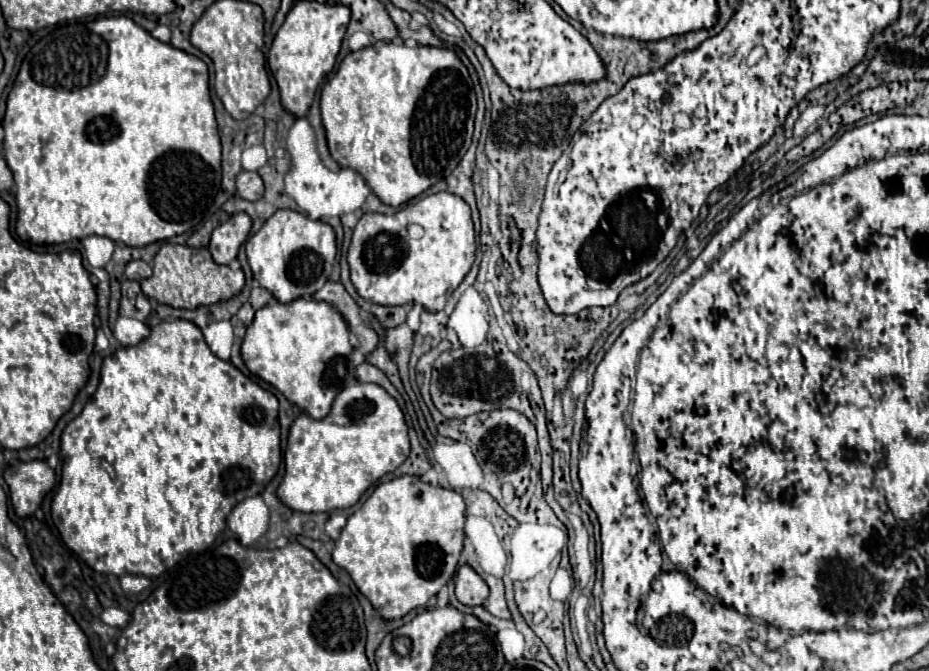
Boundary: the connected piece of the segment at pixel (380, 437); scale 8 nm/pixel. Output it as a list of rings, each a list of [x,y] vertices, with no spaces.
[[[355,383],[345,387],[333,401],[329,415],[321,421],[311,419],[309,415],[301,413],[291,429],[287,439],[287,449],[283,455],[285,461],[285,475],[281,485],[277,487],[277,497],[293,511],[301,513],[319,513],[319,511],[333,511],[333,509],[347,509],[359,501],[359,497],[379,481],[385,473],[395,471],[409,455],[409,437],[403,413],[397,401],[379,385],[375,383]]]

